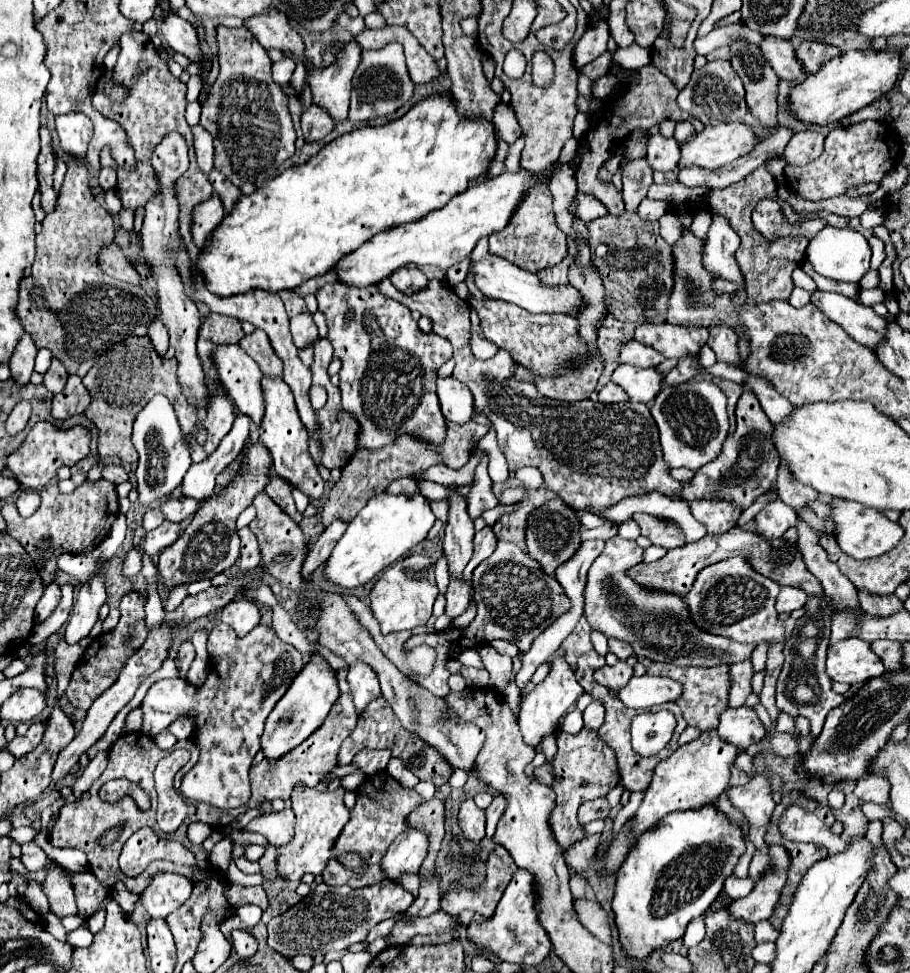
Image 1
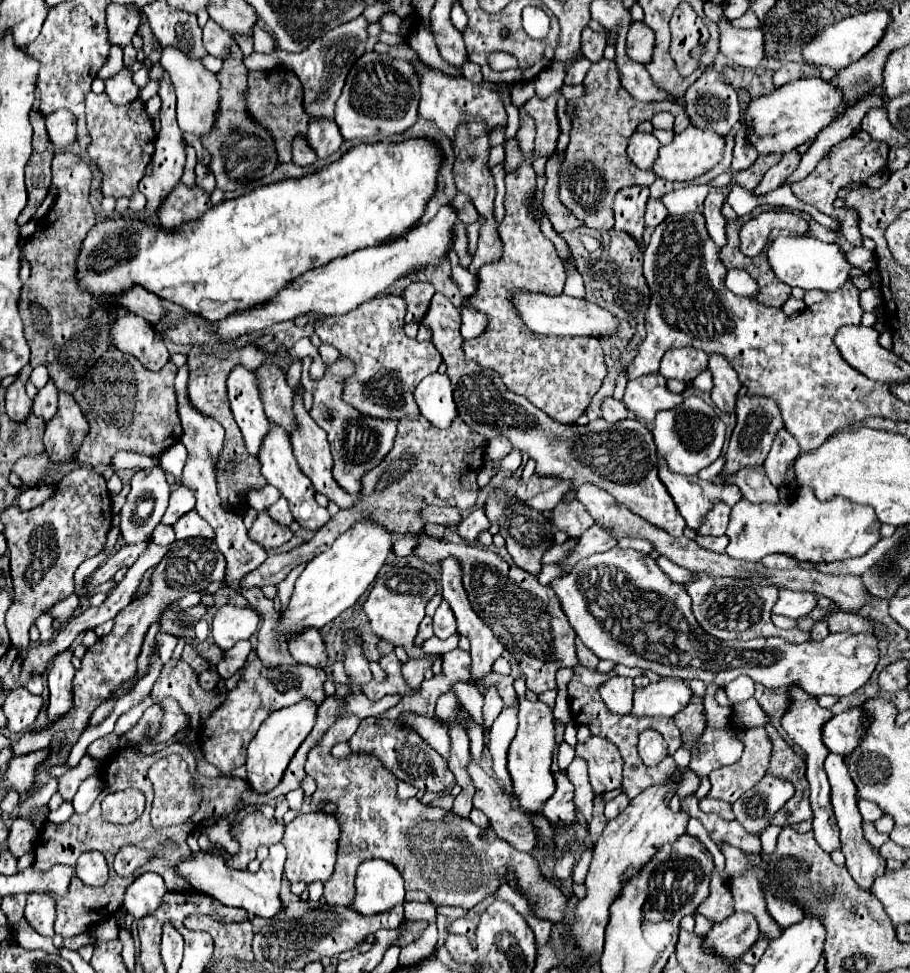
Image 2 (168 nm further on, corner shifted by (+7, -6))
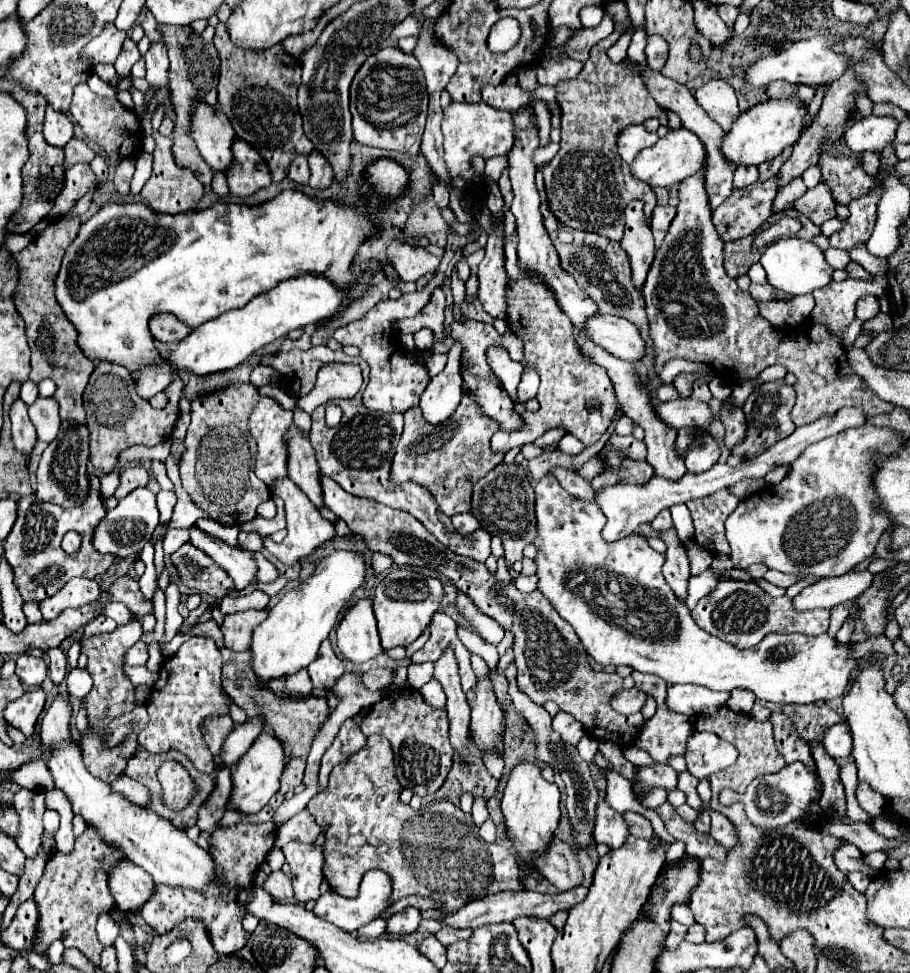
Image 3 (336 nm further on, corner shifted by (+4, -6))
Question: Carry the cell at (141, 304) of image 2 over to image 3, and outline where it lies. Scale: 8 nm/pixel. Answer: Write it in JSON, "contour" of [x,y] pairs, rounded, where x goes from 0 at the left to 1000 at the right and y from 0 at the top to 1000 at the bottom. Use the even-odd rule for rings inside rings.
{"contour":[[[174,322],[165,326],[165,340],[169,348],[187,353],[187,350],[200,350],[209,342],[209,336],[196,330],[196,326],[189,322]]]}

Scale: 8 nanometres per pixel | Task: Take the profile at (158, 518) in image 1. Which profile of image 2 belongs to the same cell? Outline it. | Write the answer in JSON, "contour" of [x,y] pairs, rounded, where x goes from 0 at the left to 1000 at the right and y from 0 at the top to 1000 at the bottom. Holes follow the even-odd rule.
{"contour":[[[175,538],[173,544],[168,546],[168,556],[173,560],[188,560],[192,556],[192,548],[188,542],[181,542],[179,538]]]}

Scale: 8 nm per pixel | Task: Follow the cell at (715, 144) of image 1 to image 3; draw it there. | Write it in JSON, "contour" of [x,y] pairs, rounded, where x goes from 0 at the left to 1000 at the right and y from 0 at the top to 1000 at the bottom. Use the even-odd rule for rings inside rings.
{"contour":[[[749,131],[747,135],[736,135],[730,143],[723,143],[719,151],[703,155],[703,159],[699,161],[699,168],[695,168],[692,172],[699,178],[699,182],[710,186],[712,190],[734,192],[734,190],[749,188],[754,182],[767,178],[774,172],[774,161],[776,161],[776,153],[769,147],[769,141]]]}

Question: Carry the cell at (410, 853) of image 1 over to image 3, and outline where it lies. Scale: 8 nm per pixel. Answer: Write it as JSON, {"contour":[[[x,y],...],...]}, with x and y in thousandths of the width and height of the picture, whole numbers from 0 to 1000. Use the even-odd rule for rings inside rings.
{"contour":[[[407,893],[398,901],[398,908],[396,908],[396,914],[393,914],[391,922],[380,924],[380,922],[374,922],[371,918],[367,918],[367,916],[360,916],[360,918],[352,920],[352,924],[347,926],[345,936],[354,945],[358,945],[363,949],[369,949],[378,957],[391,957],[398,951],[404,951],[407,947],[420,942],[420,938],[426,936],[429,932],[431,932],[431,903],[429,903],[429,899],[424,895]]]}

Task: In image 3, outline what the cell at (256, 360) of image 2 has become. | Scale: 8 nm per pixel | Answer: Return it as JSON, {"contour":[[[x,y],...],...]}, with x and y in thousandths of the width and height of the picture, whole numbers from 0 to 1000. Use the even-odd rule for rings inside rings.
{"contour":[[[259,392],[235,404],[211,410],[211,435],[204,445],[204,466],[198,476],[198,492],[209,513],[235,535],[266,540],[281,531],[281,521],[295,515],[295,498],[281,490],[281,453],[273,447],[273,422],[281,414],[281,396]]]}

